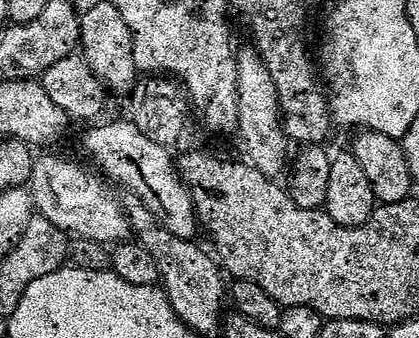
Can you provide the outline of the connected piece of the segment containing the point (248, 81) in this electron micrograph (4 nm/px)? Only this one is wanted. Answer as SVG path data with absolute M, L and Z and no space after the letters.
M254 46L238 48L235 55L237 61L237 135L243 138L243 145L247 149L246 158L251 166L268 177L279 177L284 174L289 163L287 157L287 130L283 128L283 121L279 109L279 90L275 87L273 77L259 56Z

